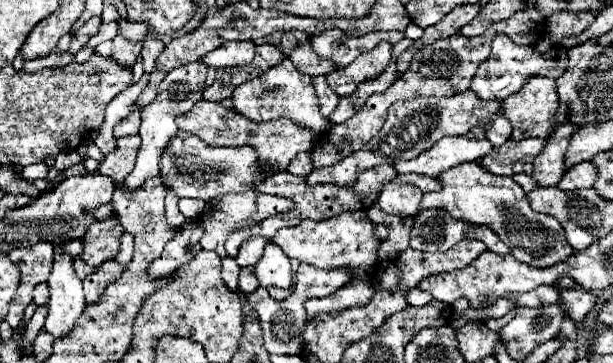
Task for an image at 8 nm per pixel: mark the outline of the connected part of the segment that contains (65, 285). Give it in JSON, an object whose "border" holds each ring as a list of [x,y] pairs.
{"border":[[[55,244],[55,264],[51,272],[51,302],[45,330],[55,338],[63,338],[75,326],[75,320],[85,310],[83,286],[73,270],[73,260],[63,254],[63,244]]]}

